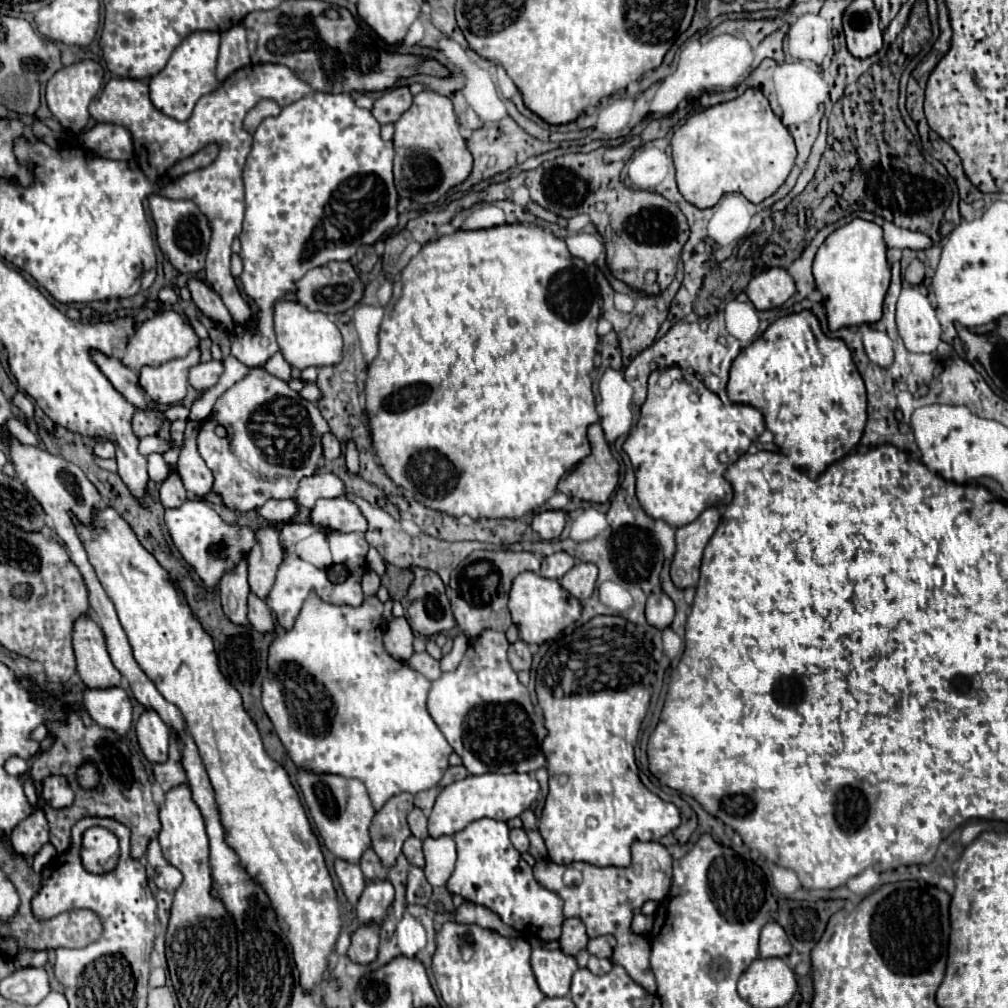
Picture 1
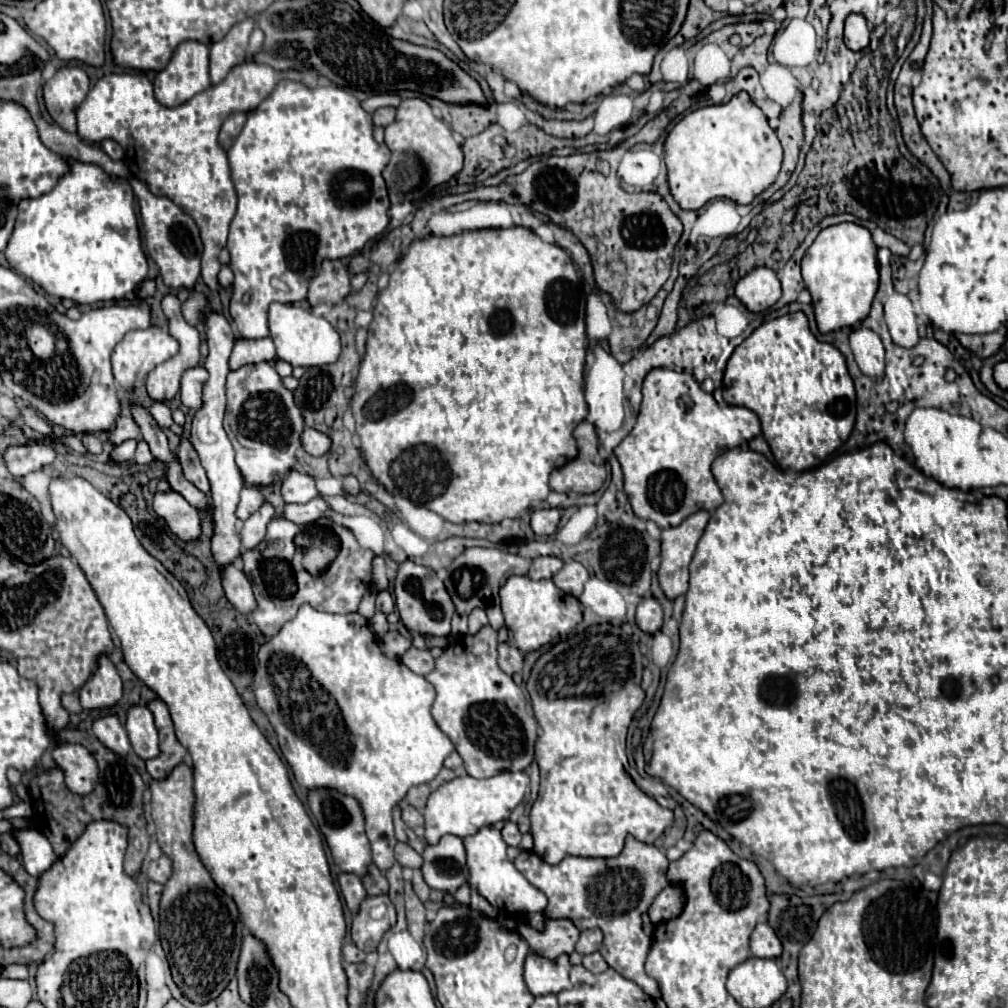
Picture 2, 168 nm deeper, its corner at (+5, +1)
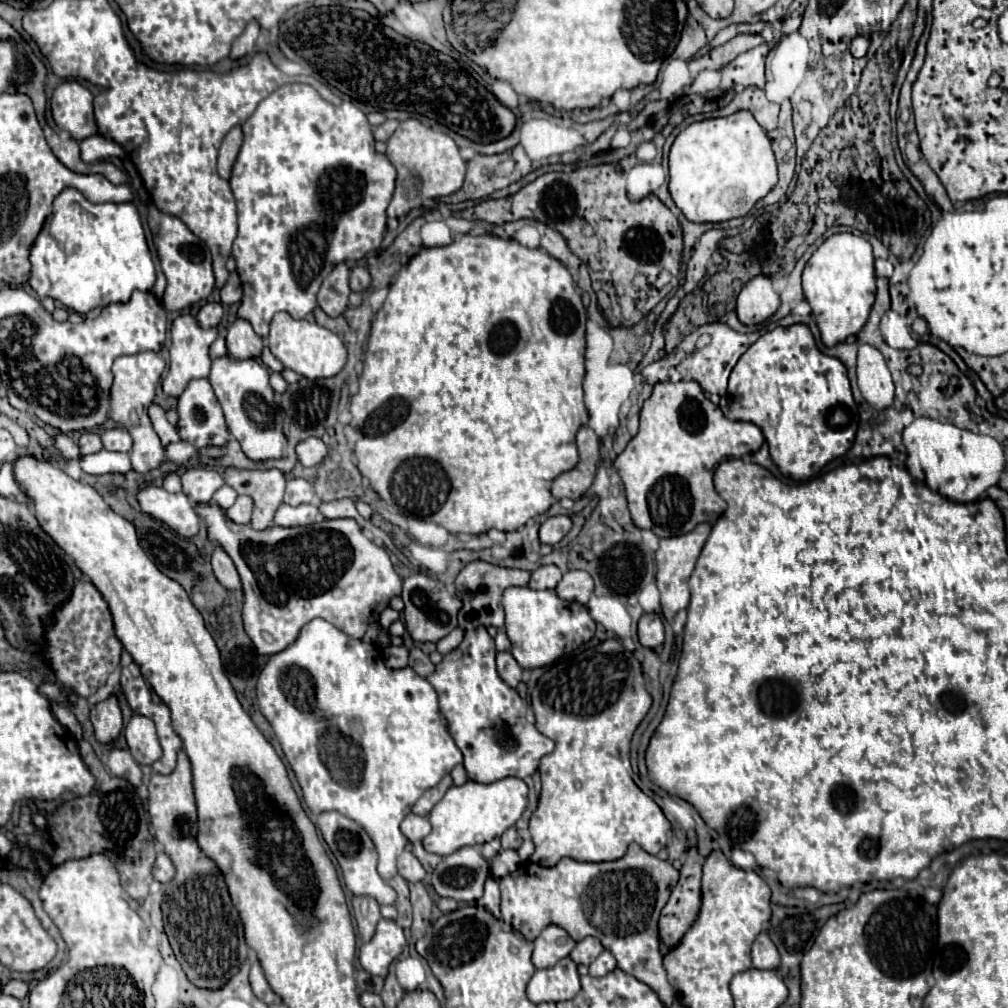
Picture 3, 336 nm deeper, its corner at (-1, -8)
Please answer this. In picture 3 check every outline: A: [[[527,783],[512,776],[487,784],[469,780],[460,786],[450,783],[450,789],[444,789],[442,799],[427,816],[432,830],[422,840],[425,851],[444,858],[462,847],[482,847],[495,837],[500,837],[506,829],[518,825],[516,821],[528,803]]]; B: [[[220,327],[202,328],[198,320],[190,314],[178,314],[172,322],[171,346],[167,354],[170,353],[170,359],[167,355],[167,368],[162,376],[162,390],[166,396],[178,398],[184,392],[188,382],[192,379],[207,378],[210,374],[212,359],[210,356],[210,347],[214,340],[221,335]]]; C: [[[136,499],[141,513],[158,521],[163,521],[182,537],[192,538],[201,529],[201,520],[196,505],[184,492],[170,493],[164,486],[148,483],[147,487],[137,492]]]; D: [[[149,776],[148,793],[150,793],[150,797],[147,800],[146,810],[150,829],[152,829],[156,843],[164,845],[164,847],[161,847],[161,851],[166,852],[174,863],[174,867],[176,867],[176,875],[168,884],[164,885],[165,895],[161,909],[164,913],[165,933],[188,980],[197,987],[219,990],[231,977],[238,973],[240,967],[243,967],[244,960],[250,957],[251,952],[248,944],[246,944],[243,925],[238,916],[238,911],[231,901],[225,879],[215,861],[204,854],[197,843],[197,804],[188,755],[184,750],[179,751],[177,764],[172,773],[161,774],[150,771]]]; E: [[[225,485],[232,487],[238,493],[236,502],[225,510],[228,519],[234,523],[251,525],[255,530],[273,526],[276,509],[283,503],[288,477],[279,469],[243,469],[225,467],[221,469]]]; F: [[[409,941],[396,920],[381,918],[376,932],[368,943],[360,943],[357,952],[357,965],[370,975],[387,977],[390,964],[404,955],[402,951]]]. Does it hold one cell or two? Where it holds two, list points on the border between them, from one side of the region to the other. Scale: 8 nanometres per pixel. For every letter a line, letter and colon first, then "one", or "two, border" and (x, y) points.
A: one
B: one
C: one
D: one
E: two, border (238, 495), (247, 494), (252, 499), (253, 504), (249, 524)
F: one

